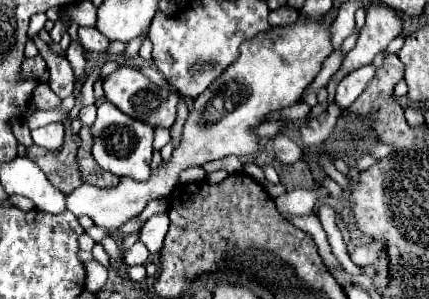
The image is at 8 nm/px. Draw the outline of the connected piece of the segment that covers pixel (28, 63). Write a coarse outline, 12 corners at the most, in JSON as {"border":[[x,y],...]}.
{"border":[[41,55],[25,59],[21,79],[39,81],[47,63]]}

